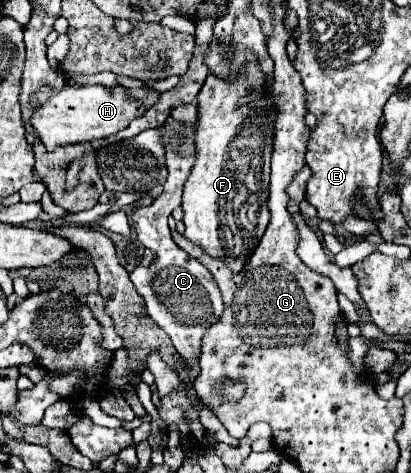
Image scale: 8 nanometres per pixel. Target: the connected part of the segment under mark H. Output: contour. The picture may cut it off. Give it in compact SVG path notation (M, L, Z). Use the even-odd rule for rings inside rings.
M65 86L61 92L53 92L51 88L41 88L37 94L35 114L31 116L31 124L37 130L41 142L47 150L57 146L77 144L77 142L93 142L99 138L107 138L119 130L125 130L131 120L143 116L147 112L141 100L131 98L123 86L105 88L105 86Z

